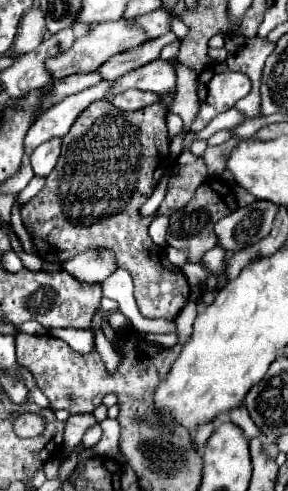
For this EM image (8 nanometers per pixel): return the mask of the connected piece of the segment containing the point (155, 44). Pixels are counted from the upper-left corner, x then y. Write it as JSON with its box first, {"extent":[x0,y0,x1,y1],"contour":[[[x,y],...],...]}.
{"extent":[97,34,179,80],"contour":[[[165,34],[165,36],[159,36],[151,42],[147,42],[147,46],[139,46],[139,50],[127,50],[121,54],[115,54],[111,56],[103,68],[97,70],[97,74],[101,74],[105,80],[117,80],[121,78],[123,74],[129,74],[141,66],[145,66],[147,62],[153,62],[159,58],[159,52],[167,46],[167,44],[173,44],[177,42],[179,38],[175,34]]]}

